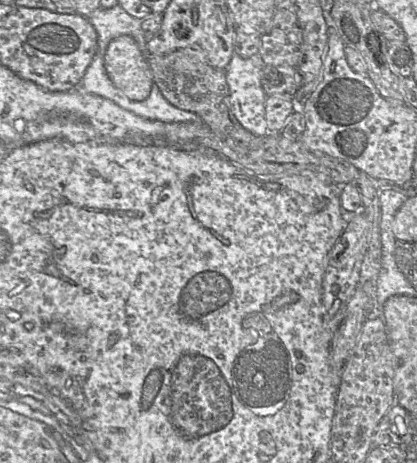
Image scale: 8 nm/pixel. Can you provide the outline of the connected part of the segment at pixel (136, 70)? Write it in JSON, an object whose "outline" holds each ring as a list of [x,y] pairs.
{"outline":[[[119,35],[111,40],[104,67],[113,85],[130,100],[142,101],[149,96],[153,85],[151,70],[131,36]]]}

